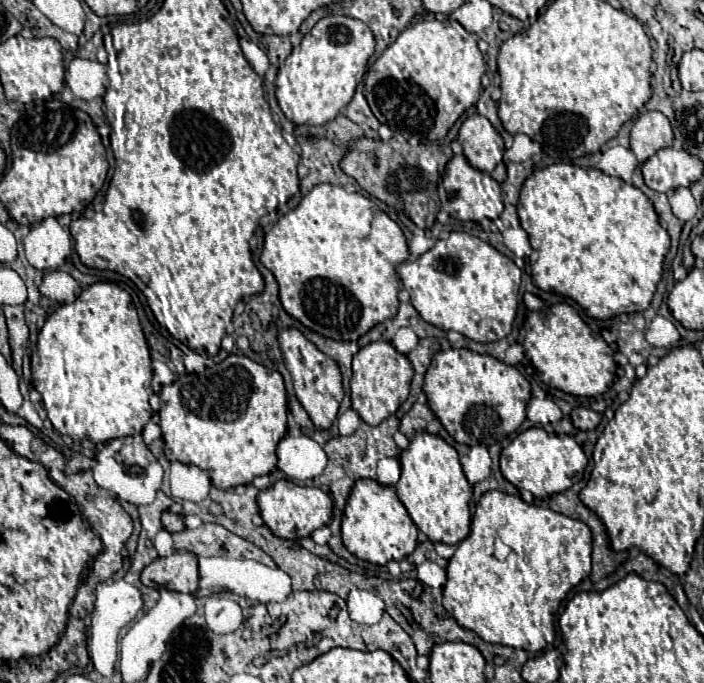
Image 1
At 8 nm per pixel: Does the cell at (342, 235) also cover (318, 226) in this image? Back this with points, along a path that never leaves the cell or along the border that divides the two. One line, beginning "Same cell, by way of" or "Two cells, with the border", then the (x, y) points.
Same cell, by way of (330, 234)

